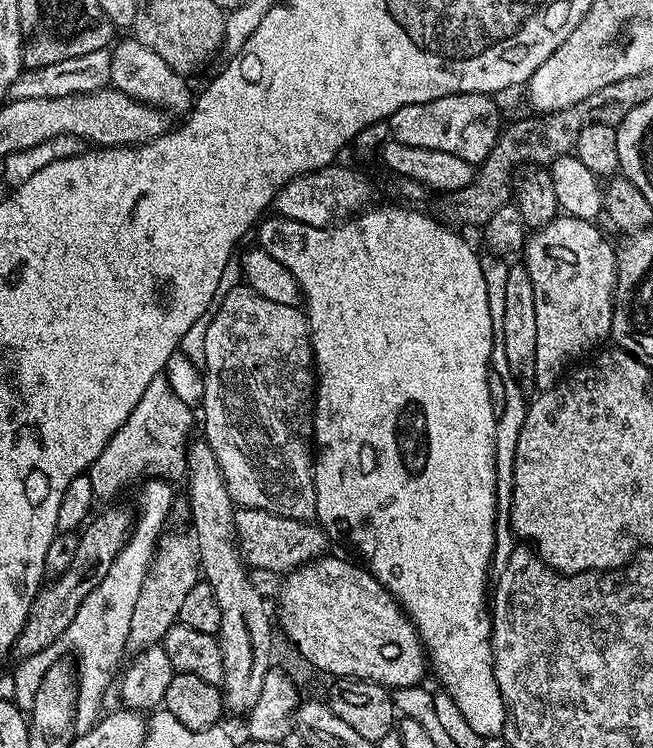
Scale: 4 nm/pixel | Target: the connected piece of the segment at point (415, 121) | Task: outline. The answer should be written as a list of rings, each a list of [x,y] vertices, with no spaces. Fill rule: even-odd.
[[[463,92],[446,98],[434,98],[434,102],[422,102],[402,106],[386,123],[391,139],[406,146],[422,146],[426,150],[442,150],[454,154],[473,166],[483,165],[494,150],[500,137],[500,108],[491,95],[482,92]]]

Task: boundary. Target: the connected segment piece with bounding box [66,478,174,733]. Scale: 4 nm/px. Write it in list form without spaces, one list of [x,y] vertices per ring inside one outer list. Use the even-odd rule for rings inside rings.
[[[148,478],[143,481],[144,489],[140,492],[140,516],[135,517],[132,535],[122,546],[118,558],[110,566],[106,578],[90,590],[86,602],[78,606],[78,614],[74,614],[74,622],[70,622],[66,645],[76,655],[74,667],[78,673],[77,704],[75,711],[75,731],[87,732],[102,715],[100,707],[104,704],[104,695],[108,687],[117,679],[121,671],[120,659],[126,656],[128,635],[130,634],[130,618],[134,615],[134,605],[138,603],[138,594],[142,591],[142,582],[152,565],[158,539],[164,529],[164,522],[169,521],[173,511],[173,485],[167,480]]]

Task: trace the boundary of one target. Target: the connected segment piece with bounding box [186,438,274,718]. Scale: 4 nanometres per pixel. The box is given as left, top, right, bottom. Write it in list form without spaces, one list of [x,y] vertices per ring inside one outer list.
[[[196,438],[189,443],[188,453],[188,500],[186,507],[190,513],[190,523],[196,531],[194,543],[196,554],[200,562],[200,570],[203,579],[214,590],[214,598],[218,598],[218,607],[222,609],[222,626],[218,633],[220,649],[222,650],[222,670],[224,682],[222,695],[224,707],[229,713],[240,718],[247,717],[250,710],[254,710],[254,702],[258,702],[258,694],[262,694],[262,682],[266,678],[268,669],[273,667],[272,660],[272,628],[274,632],[274,620],[268,617],[269,606],[266,600],[254,590],[251,585],[249,569],[240,559],[240,549],[236,547],[236,513],[237,509],[232,502],[232,495],[228,492],[226,482],[222,478],[222,470],[218,466],[216,452],[210,450],[207,440]]]

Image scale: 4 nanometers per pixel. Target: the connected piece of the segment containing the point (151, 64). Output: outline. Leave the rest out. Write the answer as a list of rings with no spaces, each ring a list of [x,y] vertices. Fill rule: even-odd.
[[[124,40],[115,43],[111,51],[111,85],[142,104],[154,105],[170,114],[182,116],[190,112],[194,103],[194,92],[191,92],[185,81],[187,79],[181,73],[175,72],[164,59],[159,58],[155,47],[142,42]]]

